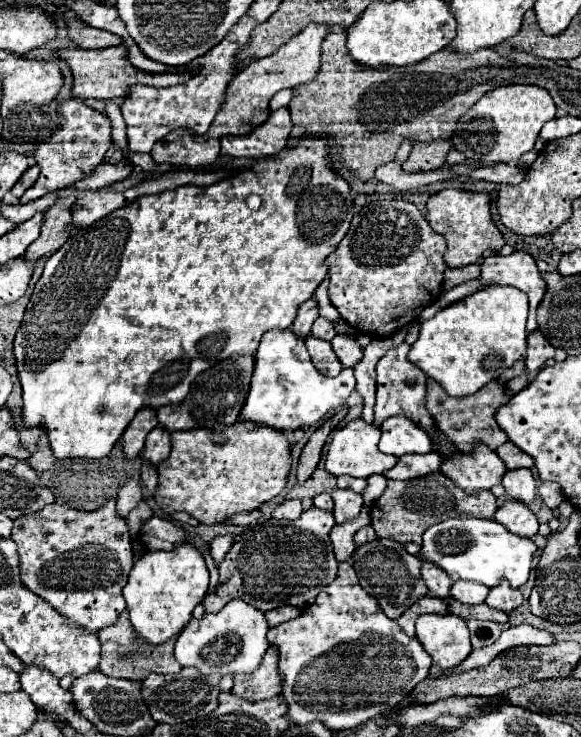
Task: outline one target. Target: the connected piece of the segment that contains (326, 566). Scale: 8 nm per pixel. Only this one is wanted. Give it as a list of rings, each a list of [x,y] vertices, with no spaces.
[[[312,506],[304,510],[298,520],[262,520],[240,534],[218,564],[220,582],[214,592],[206,594],[202,606],[206,612],[222,610],[230,600],[240,598],[246,604],[268,612],[284,604],[298,608],[310,606],[316,594],[336,578],[338,560],[334,558],[332,542],[328,538],[334,526],[334,514]]]

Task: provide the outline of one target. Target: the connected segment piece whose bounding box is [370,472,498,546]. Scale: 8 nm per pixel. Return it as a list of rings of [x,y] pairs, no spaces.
[[[434,472],[434,474],[428,474],[428,476],[422,476],[422,478],[414,478],[414,480],[406,480],[406,482],[398,482],[398,480],[388,480],[388,488],[384,490],[384,494],[372,504],[372,510],[370,510],[370,516],[372,516],[372,526],[376,530],[378,536],[382,538],[394,538],[402,544],[406,542],[414,542],[414,544],[422,544],[422,534],[446,520],[446,518],[454,518],[454,516],[472,516],[472,518],[492,518],[494,512],[496,512],[496,498],[490,490],[480,490],[476,494],[466,494],[462,488],[458,488],[450,478],[446,478],[442,472]]]

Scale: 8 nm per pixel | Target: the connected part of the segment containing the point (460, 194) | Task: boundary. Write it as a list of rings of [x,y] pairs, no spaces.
[[[444,188],[428,198],[426,210],[428,210],[426,214],[428,224],[434,228],[434,232],[446,238],[444,262],[450,268],[462,268],[462,266],[474,264],[486,250],[500,250],[506,244],[492,220],[490,194],[486,192],[466,192],[458,188]]]

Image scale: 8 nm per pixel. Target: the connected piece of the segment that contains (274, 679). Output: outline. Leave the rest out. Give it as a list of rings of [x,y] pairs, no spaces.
[[[270,646],[258,670],[252,674],[234,676],[232,692],[248,700],[266,700],[278,696],[282,692],[282,678],[278,674],[278,650]]]

